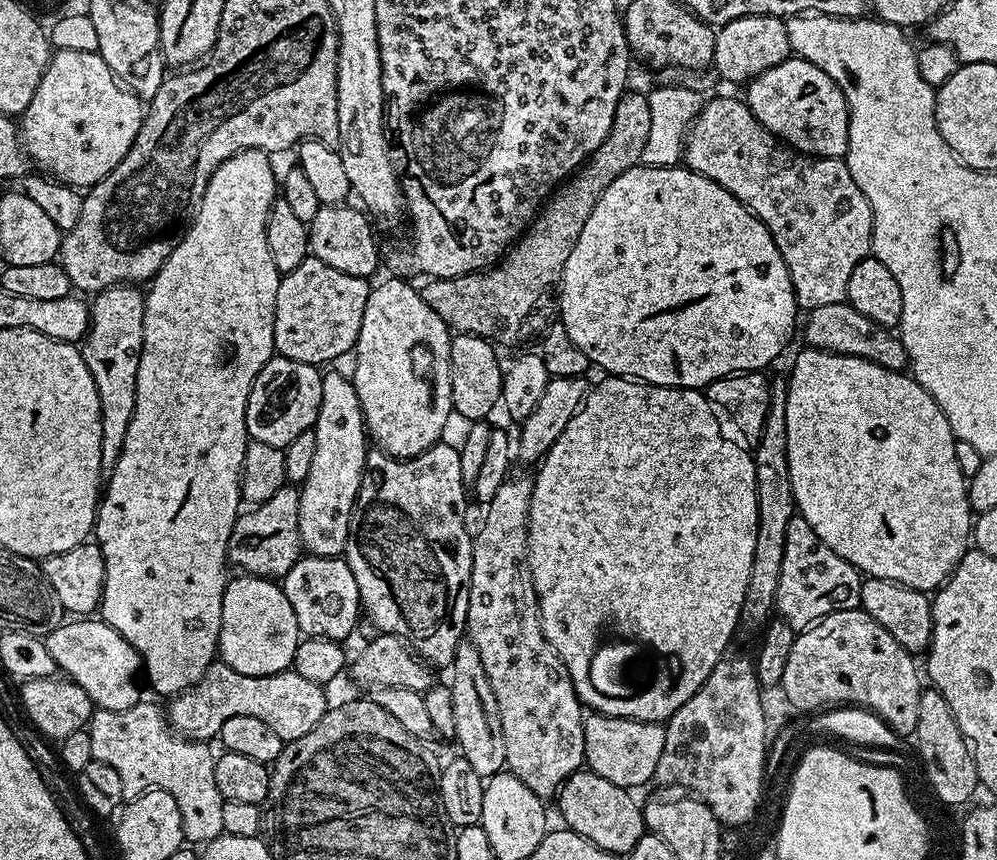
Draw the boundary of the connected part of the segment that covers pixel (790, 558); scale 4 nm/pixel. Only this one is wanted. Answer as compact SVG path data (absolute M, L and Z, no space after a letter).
M800 515L790 518L790 526L786 526L786 550L782 554L782 574L778 574L778 594L776 595L775 611L795 630L811 628L824 616L834 614L838 610L854 610L861 607L860 590L862 573L846 558L834 554L830 546L826 546L810 530L810 522Z

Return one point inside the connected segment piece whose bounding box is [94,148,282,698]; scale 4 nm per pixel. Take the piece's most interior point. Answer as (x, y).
(163, 525)

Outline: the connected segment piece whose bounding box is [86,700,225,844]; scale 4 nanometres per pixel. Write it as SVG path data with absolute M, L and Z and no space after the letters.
M141 700L128 710L106 711L95 709L89 720L86 730L90 734L90 748L93 760L106 762L117 771L122 785L122 796L124 800L136 800L141 794L150 789L165 789L167 793L173 794L178 804L179 813L186 825L186 838L189 843L205 844L214 838L223 835L224 827L223 809L224 799L214 777L214 766L216 765L215 753L203 741L185 740L182 736L172 732L167 726L166 716L162 708Z

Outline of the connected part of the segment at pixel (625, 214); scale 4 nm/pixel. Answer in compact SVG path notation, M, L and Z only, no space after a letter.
M637 166L626 170L626 174L622 174L618 178L614 178L614 182L610 182L610 186L606 186L606 194L602 194L602 198L598 198L598 202L594 206L594 214L590 214L590 218L586 218L586 226L582 226L582 235L578 237L578 242L574 246L574 250L570 250L570 258L566 258L566 270L564 271L564 280L560 283L558 293L558 320L563 324L566 334L570 334L570 338L574 338L574 342L578 342L578 346L582 346L582 350L587 354L589 361L593 365L596 364L600 368L605 368L605 373L613 376L623 376L641 381L646 384L657 384L658 386L666 386L667 388L694 388L703 390L709 384L713 384L716 380L720 380L723 376L735 376L738 372L758 372L767 369L767 364L772 364L784 352L784 347L792 340L792 331L797 331L798 320L796 324L796 315L798 309L796 307L796 295L794 294L794 286L790 278L790 270L786 266L786 262L782 262L782 254L778 254L778 246L774 246L774 238L770 234L770 230L766 230L766 226L754 215L746 206L742 206L742 202L738 202L738 198L734 198L734 194L730 194L730 190L726 190L722 186L718 186L718 182L714 182L710 178L706 178L702 174L693 172L687 166L673 166L670 168L653 168L651 166Z

